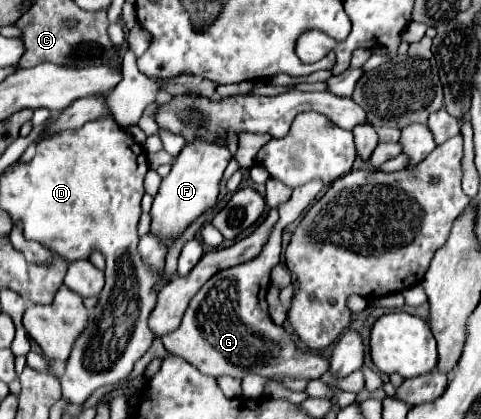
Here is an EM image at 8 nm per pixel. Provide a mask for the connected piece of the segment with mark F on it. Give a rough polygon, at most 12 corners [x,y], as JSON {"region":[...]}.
{"region":[[187,143],[151,207],[175,241],[213,207],[227,147]]}

